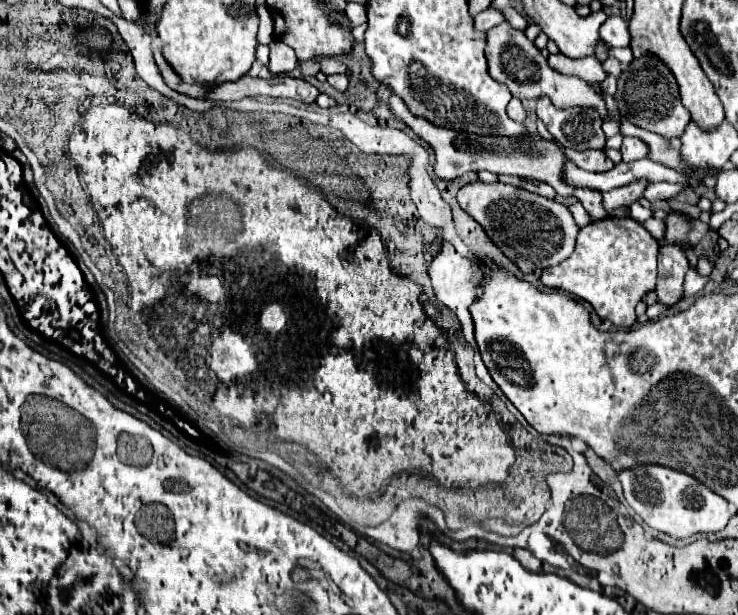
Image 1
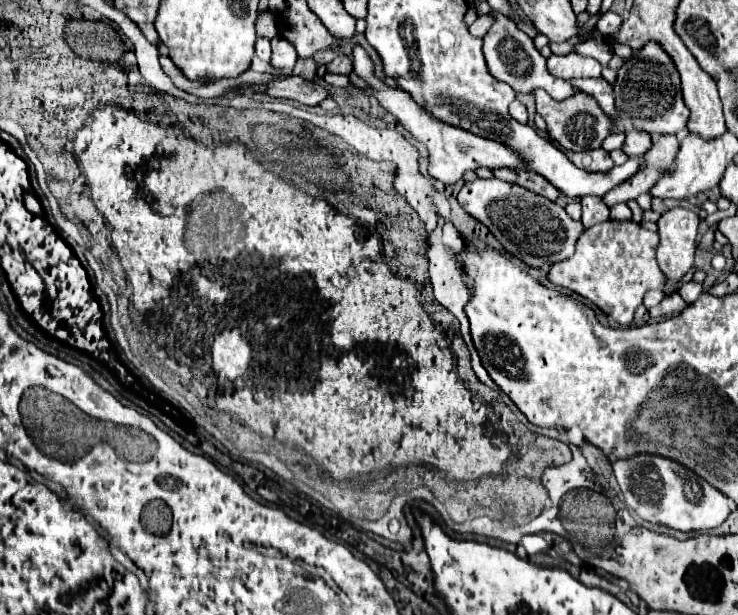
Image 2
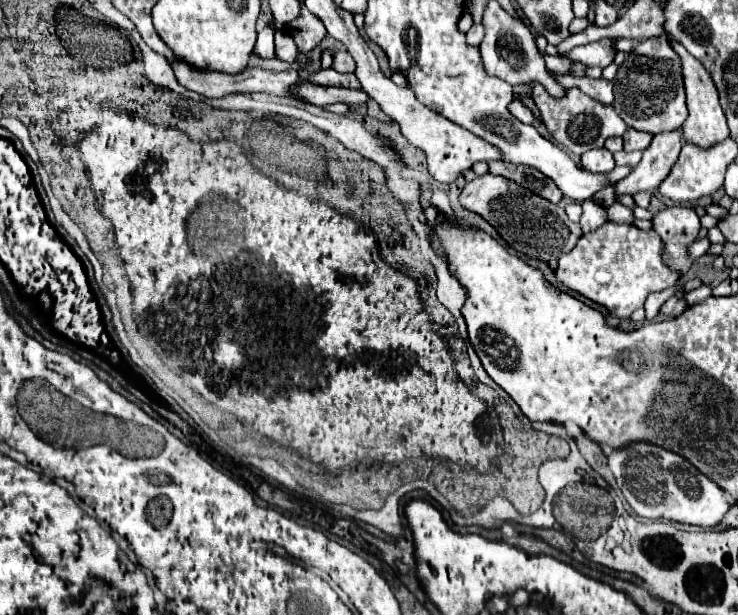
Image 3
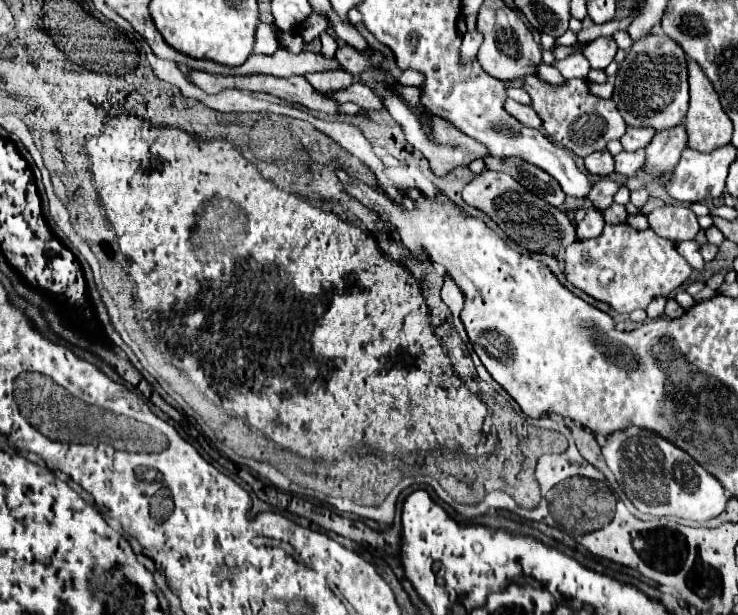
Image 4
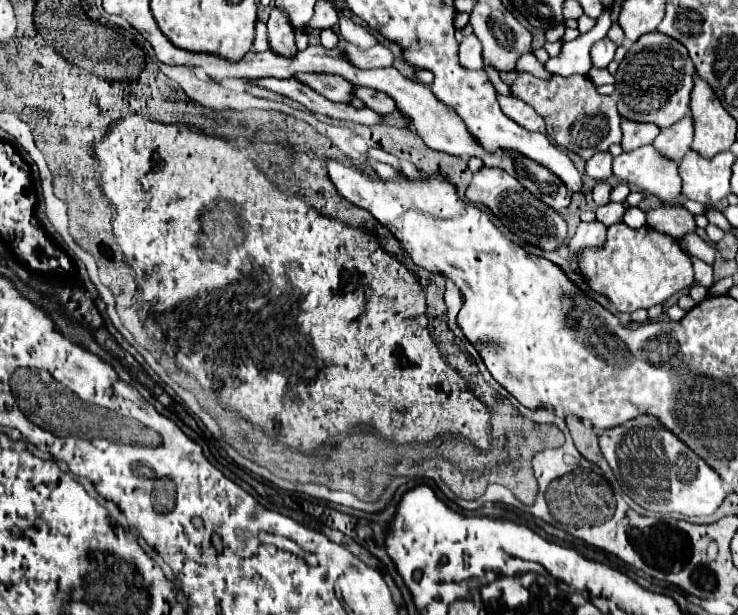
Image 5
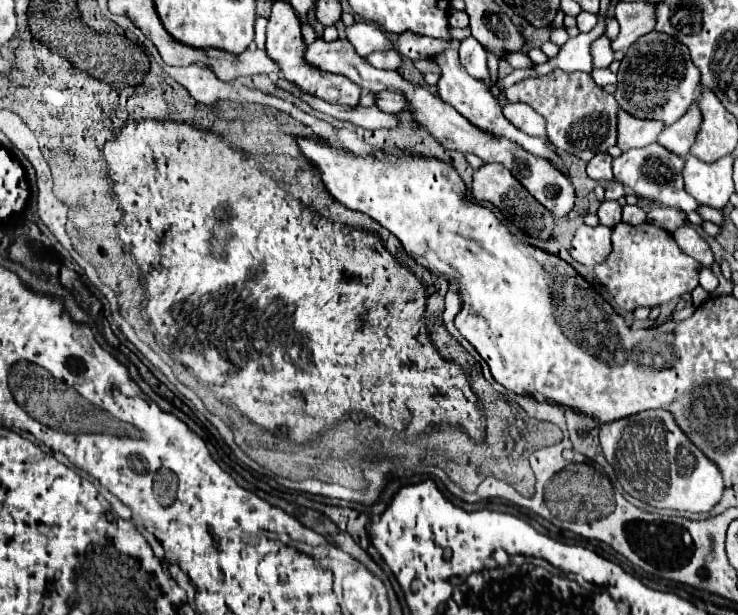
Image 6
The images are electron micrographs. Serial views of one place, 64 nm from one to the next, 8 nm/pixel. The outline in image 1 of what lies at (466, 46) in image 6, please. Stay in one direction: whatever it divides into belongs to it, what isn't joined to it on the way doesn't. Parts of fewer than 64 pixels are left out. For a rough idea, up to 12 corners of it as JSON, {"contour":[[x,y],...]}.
{"contour":[[486,8],[474,18],[478,32],[488,32],[504,22],[500,10]]}

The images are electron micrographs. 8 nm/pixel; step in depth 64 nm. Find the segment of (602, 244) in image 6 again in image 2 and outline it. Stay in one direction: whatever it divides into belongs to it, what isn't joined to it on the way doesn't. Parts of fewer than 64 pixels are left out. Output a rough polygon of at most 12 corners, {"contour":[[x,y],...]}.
{"contour":[[598,196],[582,198],[582,224],[608,220],[608,206]]}

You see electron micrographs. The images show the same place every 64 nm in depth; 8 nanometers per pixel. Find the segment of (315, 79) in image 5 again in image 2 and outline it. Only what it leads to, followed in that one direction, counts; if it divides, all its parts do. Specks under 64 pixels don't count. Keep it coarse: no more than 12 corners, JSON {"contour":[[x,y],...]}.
{"contour":[[326,72],[322,80],[334,88],[348,88],[352,80]]}

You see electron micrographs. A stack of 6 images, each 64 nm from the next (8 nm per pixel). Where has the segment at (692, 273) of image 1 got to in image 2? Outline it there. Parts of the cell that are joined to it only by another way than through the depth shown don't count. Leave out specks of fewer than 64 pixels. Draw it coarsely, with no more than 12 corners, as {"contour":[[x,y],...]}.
{"contour":[[688,282],[678,290],[688,304],[704,294],[702,284]]}

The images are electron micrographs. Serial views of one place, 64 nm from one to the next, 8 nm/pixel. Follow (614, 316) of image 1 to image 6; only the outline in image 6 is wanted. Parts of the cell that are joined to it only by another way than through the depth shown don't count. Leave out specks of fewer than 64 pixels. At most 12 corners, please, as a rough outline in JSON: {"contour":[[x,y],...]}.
{"contour":[[620,222],[594,268],[624,310],[692,292],[702,264],[650,222]]}

